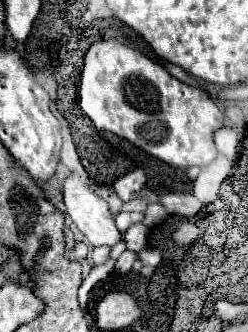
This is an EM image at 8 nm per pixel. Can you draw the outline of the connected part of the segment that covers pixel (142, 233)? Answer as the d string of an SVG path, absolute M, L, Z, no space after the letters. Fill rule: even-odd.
M134 224L124 232L126 248L134 252L140 252L146 246L146 238L148 238L148 228L144 224Z

